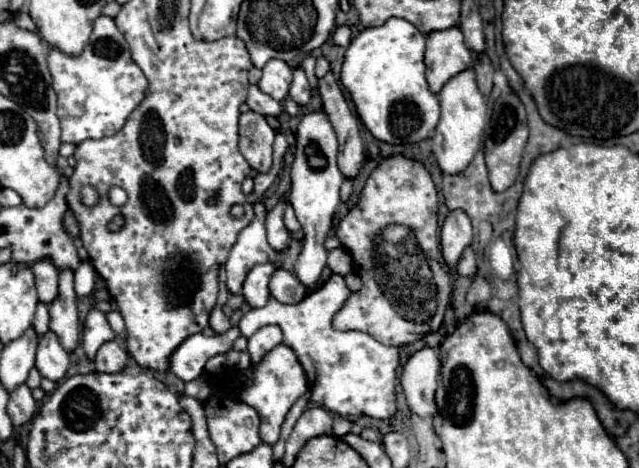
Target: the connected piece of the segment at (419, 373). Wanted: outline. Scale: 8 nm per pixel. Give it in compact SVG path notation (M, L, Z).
M424 347L410 355L404 363L400 383L412 413L420 417L432 417L436 413L434 391L438 387L440 375L440 359L436 349Z

